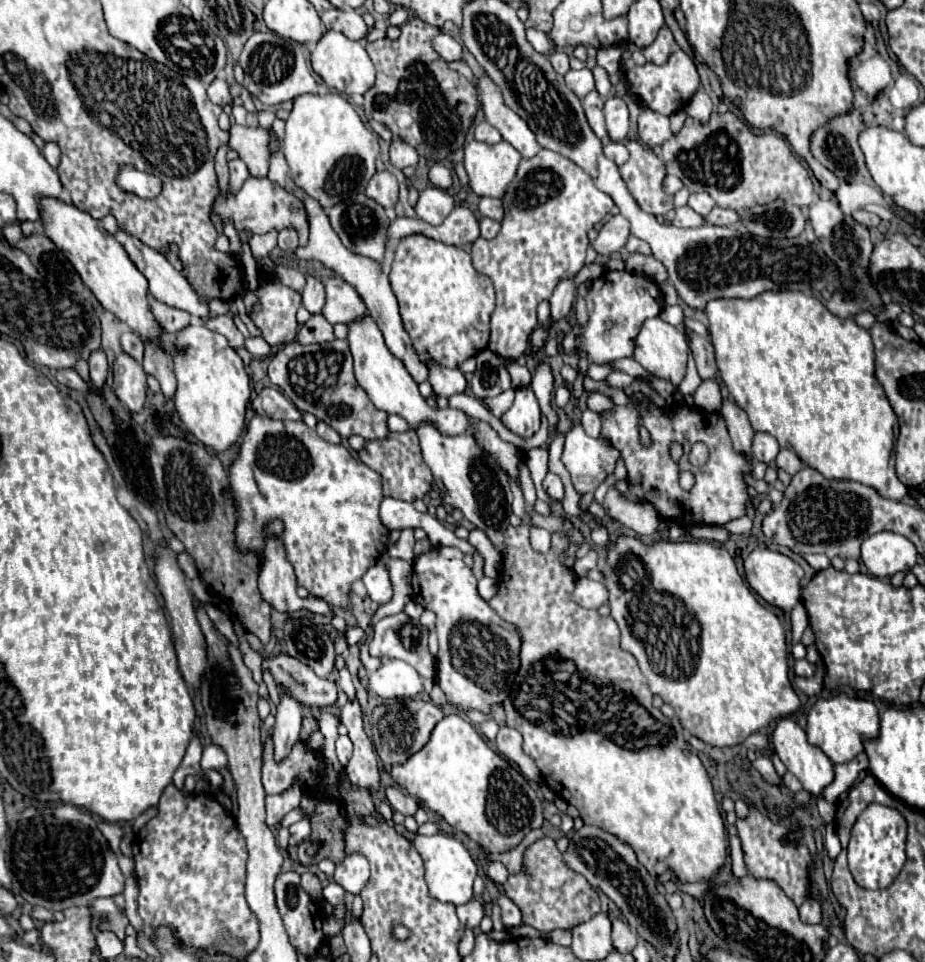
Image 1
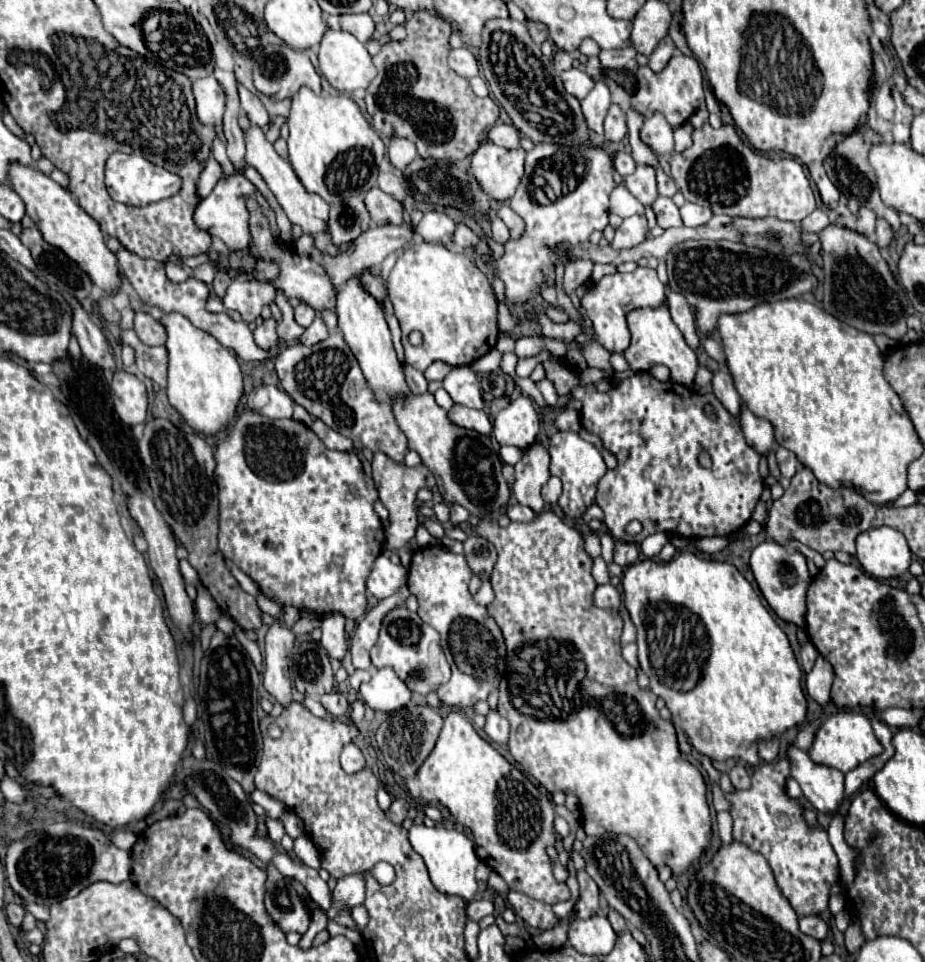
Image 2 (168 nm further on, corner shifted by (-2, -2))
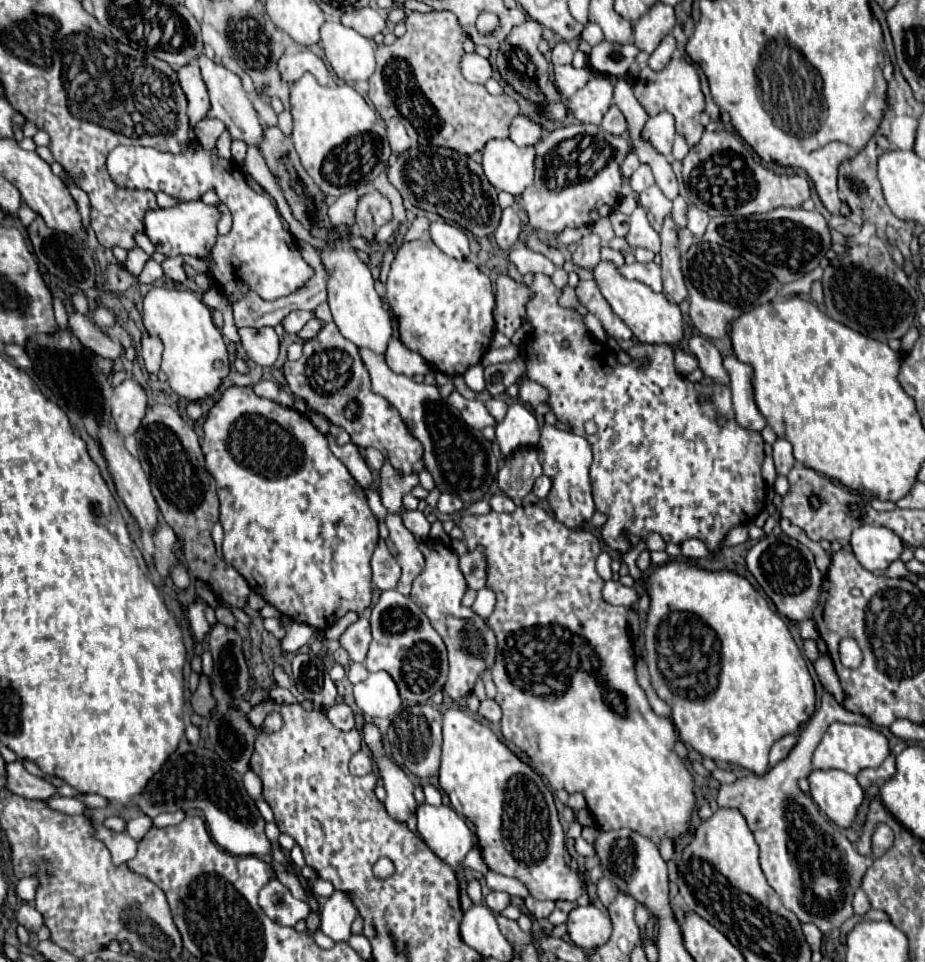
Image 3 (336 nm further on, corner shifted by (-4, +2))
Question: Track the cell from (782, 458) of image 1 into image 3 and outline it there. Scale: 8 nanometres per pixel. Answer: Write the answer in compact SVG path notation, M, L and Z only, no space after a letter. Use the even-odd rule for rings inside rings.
M777 438L777 442L773 444L773 458L775 458L777 474L789 474L789 470L795 464L793 446L785 438Z

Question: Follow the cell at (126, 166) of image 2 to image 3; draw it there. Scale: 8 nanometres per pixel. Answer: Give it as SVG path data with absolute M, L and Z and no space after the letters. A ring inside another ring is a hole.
M197 142L193 152L189 146L183 154L153 152L153 148L143 146L117 146L107 156L107 170L121 188L165 192L185 202L199 200L211 188L217 192L233 216L233 228L227 236L217 238L209 258L213 258L213 278L231 302L249 290L265 300L277 300L297 292L313 278L313 268L301 258L293 234L283 228L275 204L267 196L253 192L239 166L233 160L221 160L215 150L205 152Z

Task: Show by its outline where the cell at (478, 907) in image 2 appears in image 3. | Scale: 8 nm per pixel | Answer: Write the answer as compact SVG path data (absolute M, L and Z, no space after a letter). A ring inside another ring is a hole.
M491 892L487 898L485 898L485 904L493 910L493 912L501 912L507 904L509 904L509 894L505 892Z

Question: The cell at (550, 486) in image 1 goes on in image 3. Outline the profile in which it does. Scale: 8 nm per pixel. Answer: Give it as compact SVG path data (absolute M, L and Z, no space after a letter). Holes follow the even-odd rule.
M543 474L543 476L539 476L539 478L535 480L535 488L533 488L533 492L537 494L537 498L547 498L547 494L549 494L551 486L553 486L551 478Z

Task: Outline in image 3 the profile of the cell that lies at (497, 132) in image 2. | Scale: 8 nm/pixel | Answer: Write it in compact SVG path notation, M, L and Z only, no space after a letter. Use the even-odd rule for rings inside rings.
M515 116L509 124L509 140L517 146L533 146L541 138L541 126L527 120L525 116Z

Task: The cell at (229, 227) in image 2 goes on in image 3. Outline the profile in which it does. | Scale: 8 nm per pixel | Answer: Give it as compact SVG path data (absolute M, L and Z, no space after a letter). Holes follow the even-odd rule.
M201 200L183 202L175 208L167 210L153 210L145 214L145 234L155 244L157 252L163 252L165 256L207 256L213 248L213 242L217 240L217 222L221 218L221 212L213 204L205 204Z

